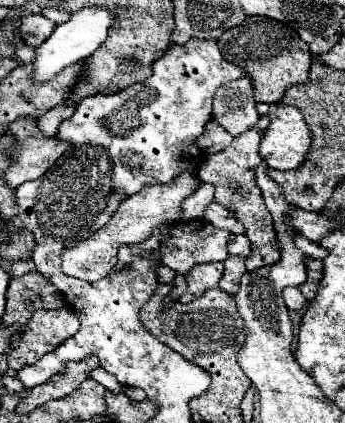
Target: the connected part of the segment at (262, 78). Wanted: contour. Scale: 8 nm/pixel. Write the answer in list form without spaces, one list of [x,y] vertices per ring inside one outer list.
[[[247,16],[241,26],[223,32],[217,44],[229,62],[235,62],[251,76],[257,102],[275,104],[281,100],[287,86],[307,82],[313,56],[309,52],[309,46],[287,24],[263,16]]]

